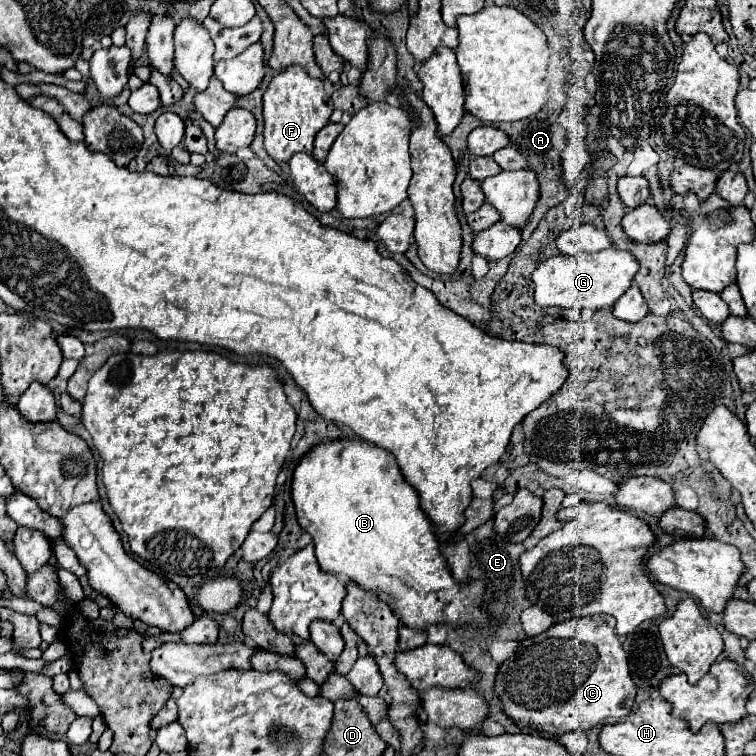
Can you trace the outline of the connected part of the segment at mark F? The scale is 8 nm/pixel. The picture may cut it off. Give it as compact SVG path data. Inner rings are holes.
M287 68L273 76L263 96L263 118L265 118L265 150L279 164L285 166L293 154L313 154L313 142L317 132L329 122L335 106L331 96L325 92L325 84L307 76L303 68Z

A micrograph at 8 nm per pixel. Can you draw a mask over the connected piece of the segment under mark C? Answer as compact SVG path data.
M597 614L559 622L539 636L525 638L519 644L517 660L501 664L495 680L495 692L503 702L503 712L519 726L533 726L557 736L573 730L591 730L597 724L625 718L633 708L637 686L629 676L627 654L615 634L613 616Z

